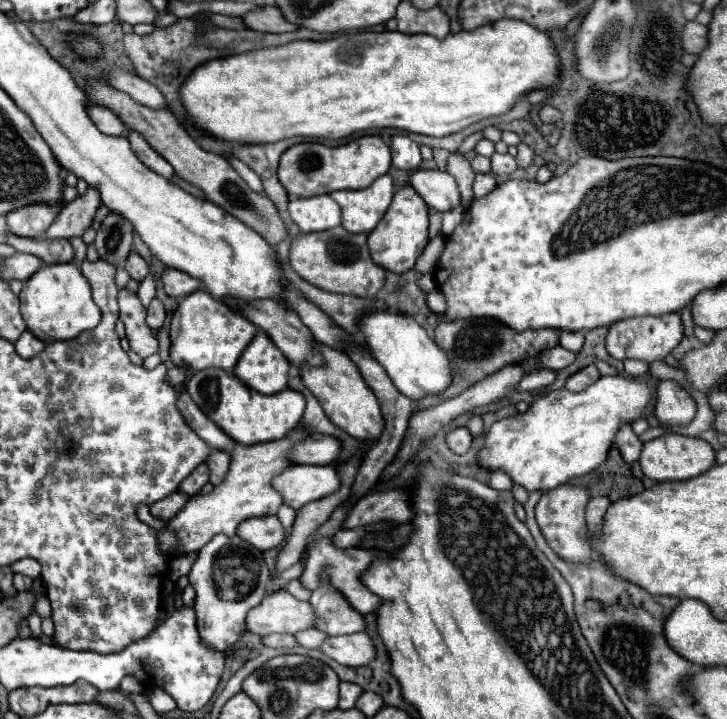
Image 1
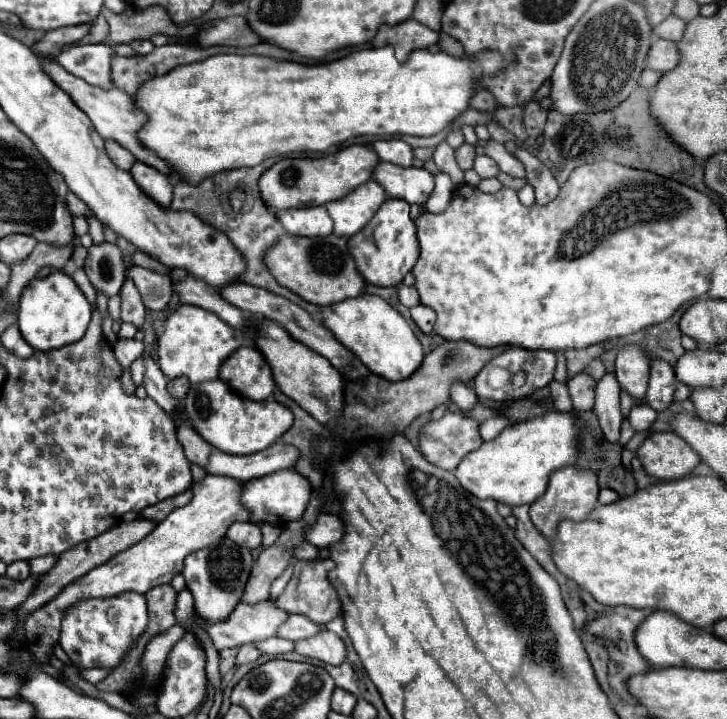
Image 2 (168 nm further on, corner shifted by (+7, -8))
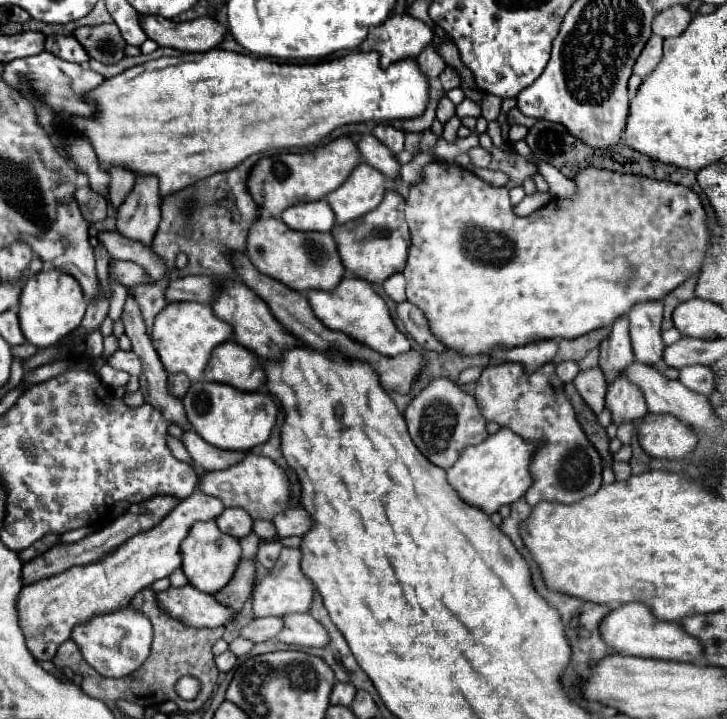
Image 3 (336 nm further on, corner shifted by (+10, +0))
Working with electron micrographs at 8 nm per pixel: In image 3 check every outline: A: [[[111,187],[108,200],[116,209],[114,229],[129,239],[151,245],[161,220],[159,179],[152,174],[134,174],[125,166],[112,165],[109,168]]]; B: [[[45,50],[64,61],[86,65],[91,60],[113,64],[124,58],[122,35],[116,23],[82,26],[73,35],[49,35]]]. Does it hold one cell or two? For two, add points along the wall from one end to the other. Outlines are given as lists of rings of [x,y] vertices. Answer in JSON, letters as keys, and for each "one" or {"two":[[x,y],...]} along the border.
{"A":{"two":[[137,174],[132,187],[116,209]]},"B":{"two":[[73,35],[83,47],[91,59]]}}

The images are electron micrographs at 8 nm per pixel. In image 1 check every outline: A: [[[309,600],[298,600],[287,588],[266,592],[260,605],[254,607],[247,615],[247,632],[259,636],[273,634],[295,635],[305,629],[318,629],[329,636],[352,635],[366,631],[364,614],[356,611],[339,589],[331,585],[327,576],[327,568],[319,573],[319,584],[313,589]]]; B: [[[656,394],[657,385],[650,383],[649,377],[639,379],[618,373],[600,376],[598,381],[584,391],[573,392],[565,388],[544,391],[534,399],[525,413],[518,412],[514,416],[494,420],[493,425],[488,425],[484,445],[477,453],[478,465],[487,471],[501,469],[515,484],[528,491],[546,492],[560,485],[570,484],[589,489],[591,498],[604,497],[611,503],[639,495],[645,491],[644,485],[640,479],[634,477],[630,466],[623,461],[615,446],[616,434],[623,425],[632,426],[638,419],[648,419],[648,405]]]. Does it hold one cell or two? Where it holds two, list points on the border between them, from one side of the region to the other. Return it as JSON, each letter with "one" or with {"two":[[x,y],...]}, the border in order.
{"A":{"two":[[309,600],[309,604],[315,612],[315,627]]},"B":{"two":[[614,446],[608,451],[607,456],[602,462],[591,472],[575,476],[569,483]]}}

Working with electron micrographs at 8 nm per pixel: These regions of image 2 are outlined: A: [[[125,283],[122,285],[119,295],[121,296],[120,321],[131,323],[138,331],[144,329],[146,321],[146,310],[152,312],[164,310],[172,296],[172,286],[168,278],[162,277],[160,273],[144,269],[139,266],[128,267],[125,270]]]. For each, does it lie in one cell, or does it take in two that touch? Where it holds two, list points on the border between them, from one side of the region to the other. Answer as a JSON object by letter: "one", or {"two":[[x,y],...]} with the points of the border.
{"A":{"two":[[126,280],[129,279],[132,282],[147,308]]}}

